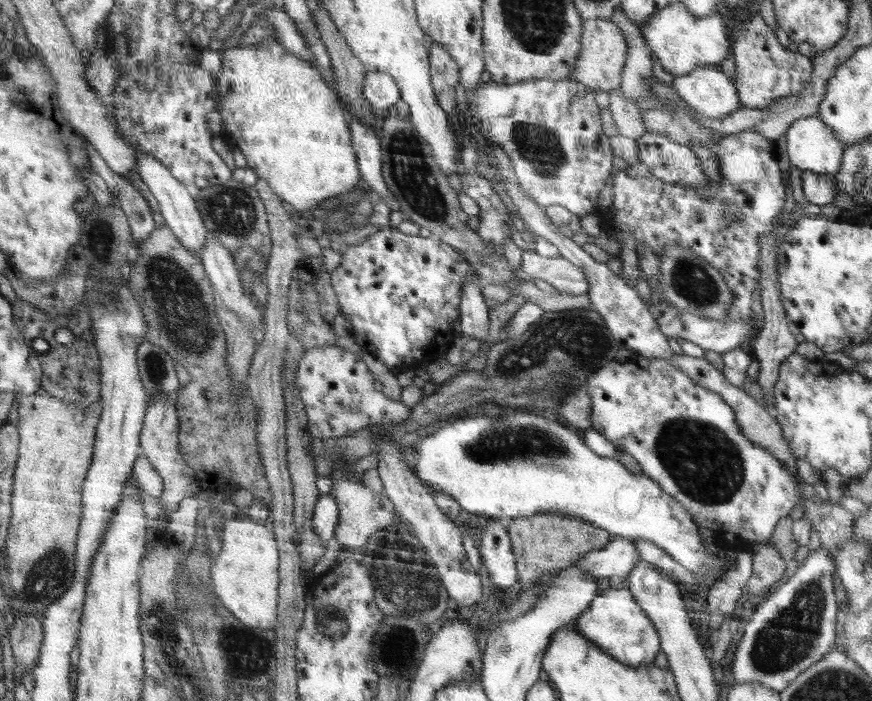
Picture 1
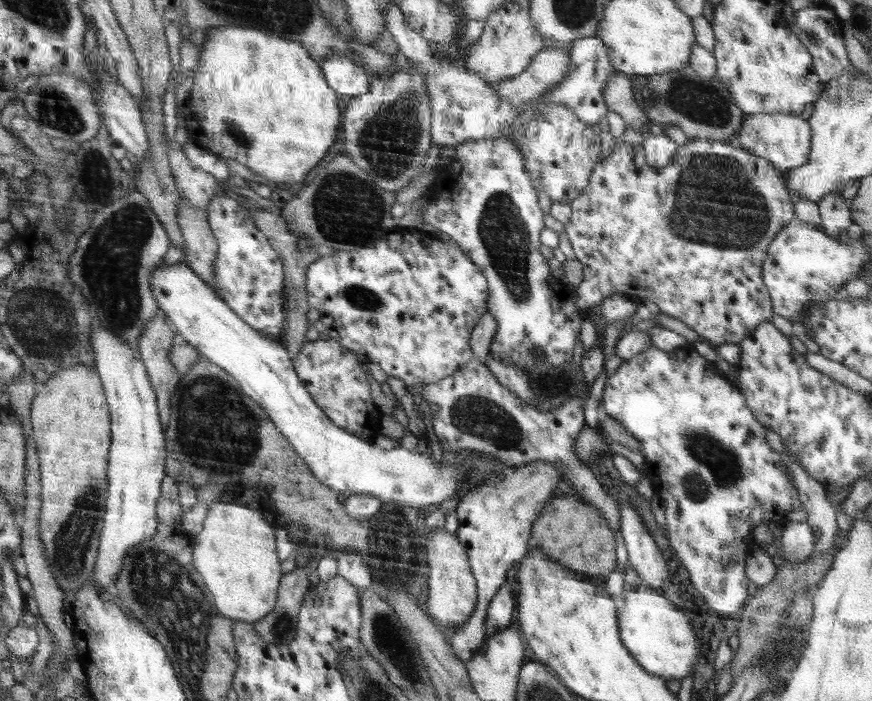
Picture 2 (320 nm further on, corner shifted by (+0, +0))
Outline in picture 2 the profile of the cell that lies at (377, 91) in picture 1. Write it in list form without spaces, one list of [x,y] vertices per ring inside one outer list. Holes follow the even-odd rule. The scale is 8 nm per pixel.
[[[326,56],[320,65],[329,86],[345,98],[368,92],[369,74],[349,56]]]

